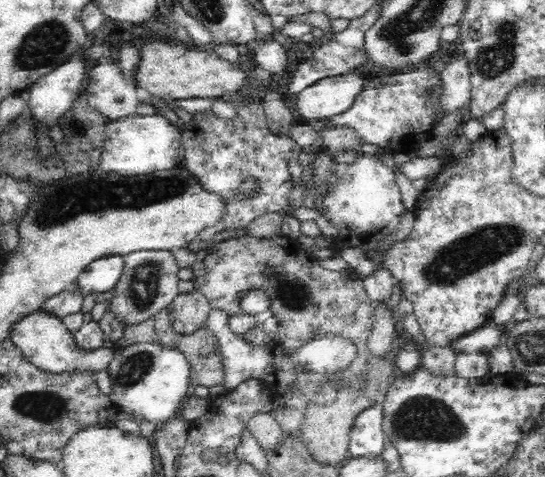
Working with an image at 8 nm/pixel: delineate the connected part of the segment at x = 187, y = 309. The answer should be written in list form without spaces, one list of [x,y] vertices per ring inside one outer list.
[[[195,290],[193,293],[179,293],[167,309],[175,332],[180,335],[192,335],[194,331],[204,327],[211,306],[201,291]]]

